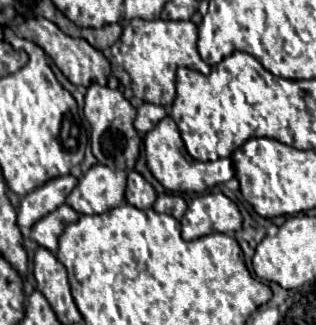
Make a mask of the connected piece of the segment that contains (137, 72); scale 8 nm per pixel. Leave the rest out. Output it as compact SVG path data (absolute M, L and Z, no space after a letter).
M134 18L124 26L124 34L112 46L112 74L128 88L132 88L134 96L142 102L150 102L156 106L172 106L174 102L174 76L180 66L190 70L200 70L202 74L210 74L210 66L200 58L196 50L198 30L196 24L174 22L174 20L140 20Z

